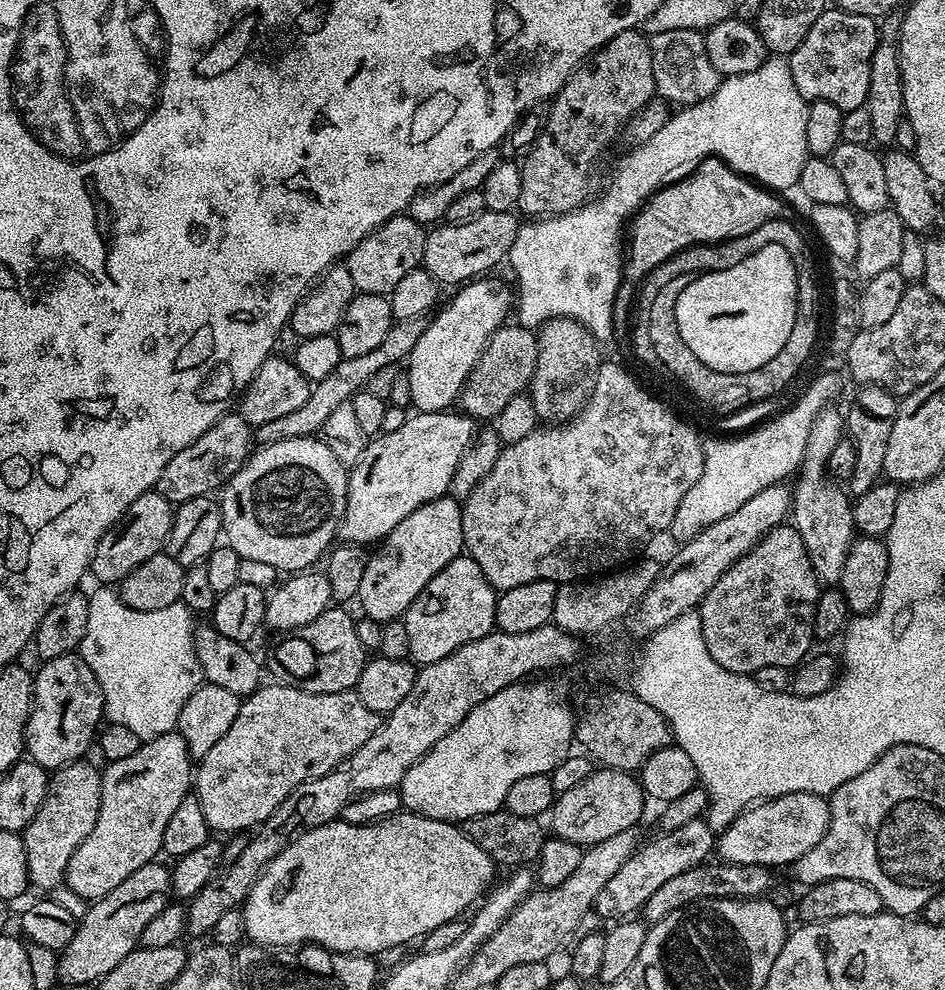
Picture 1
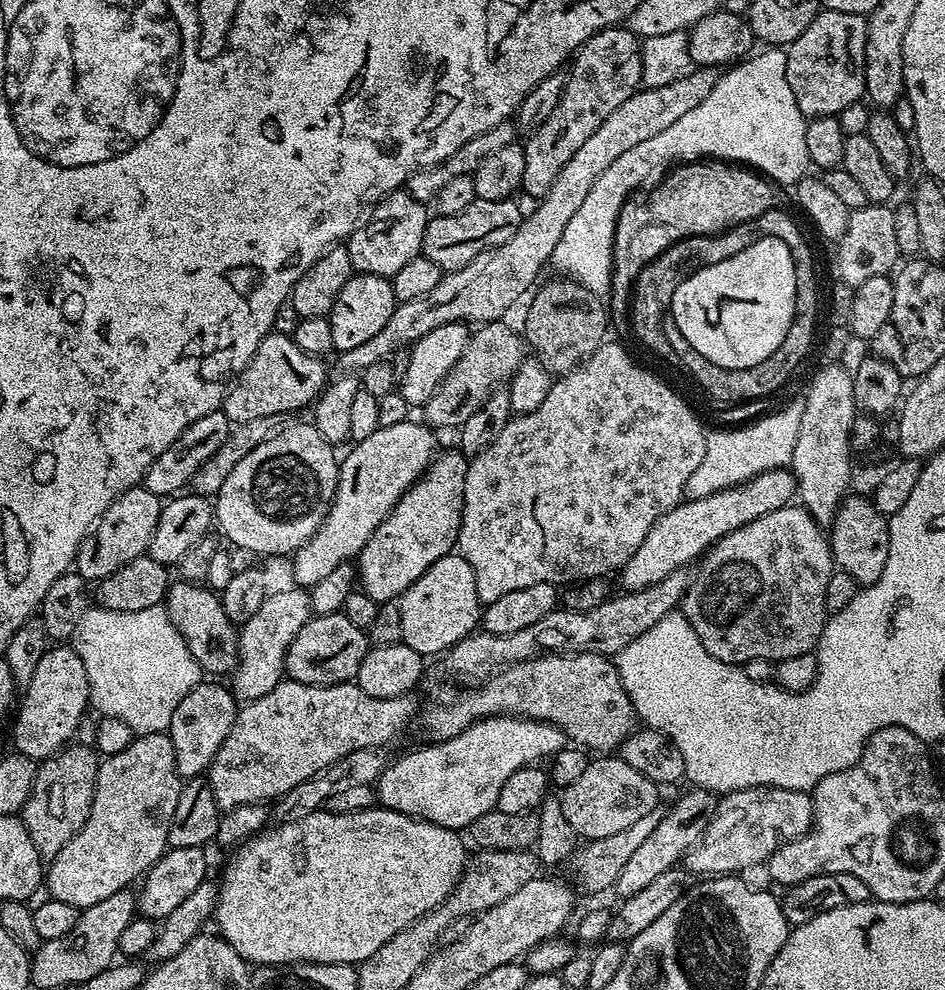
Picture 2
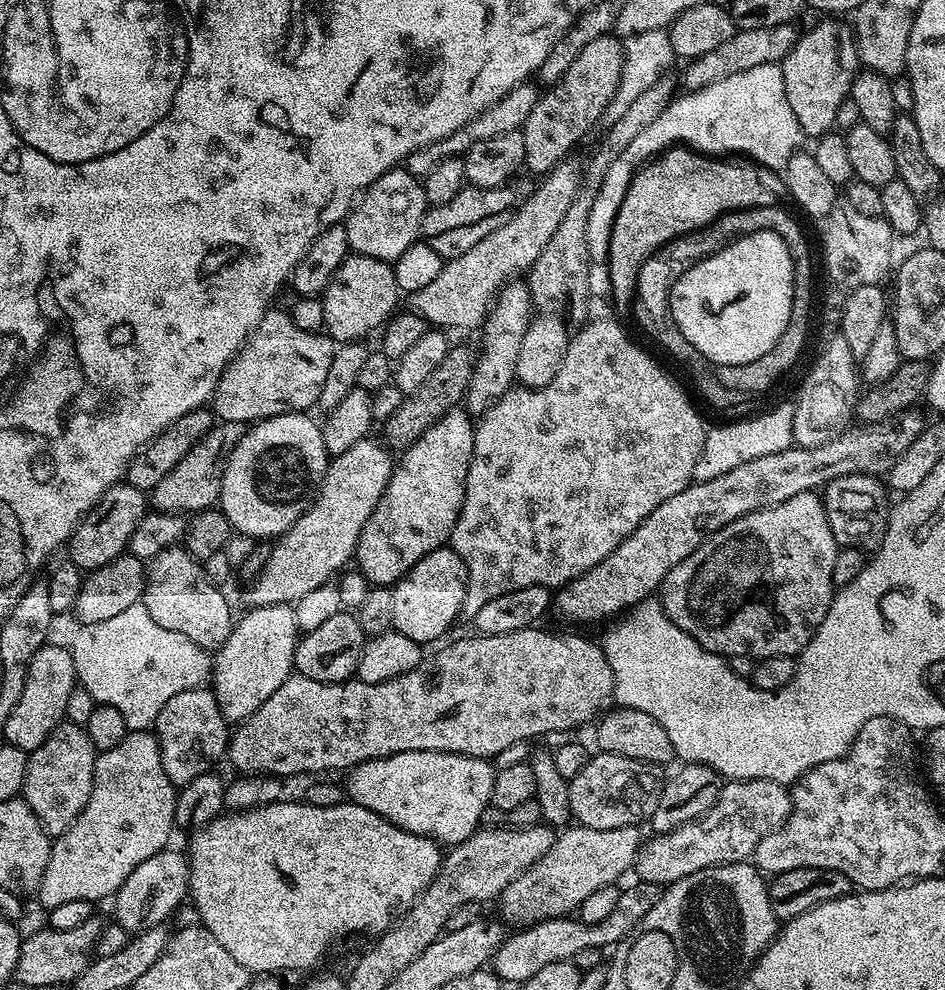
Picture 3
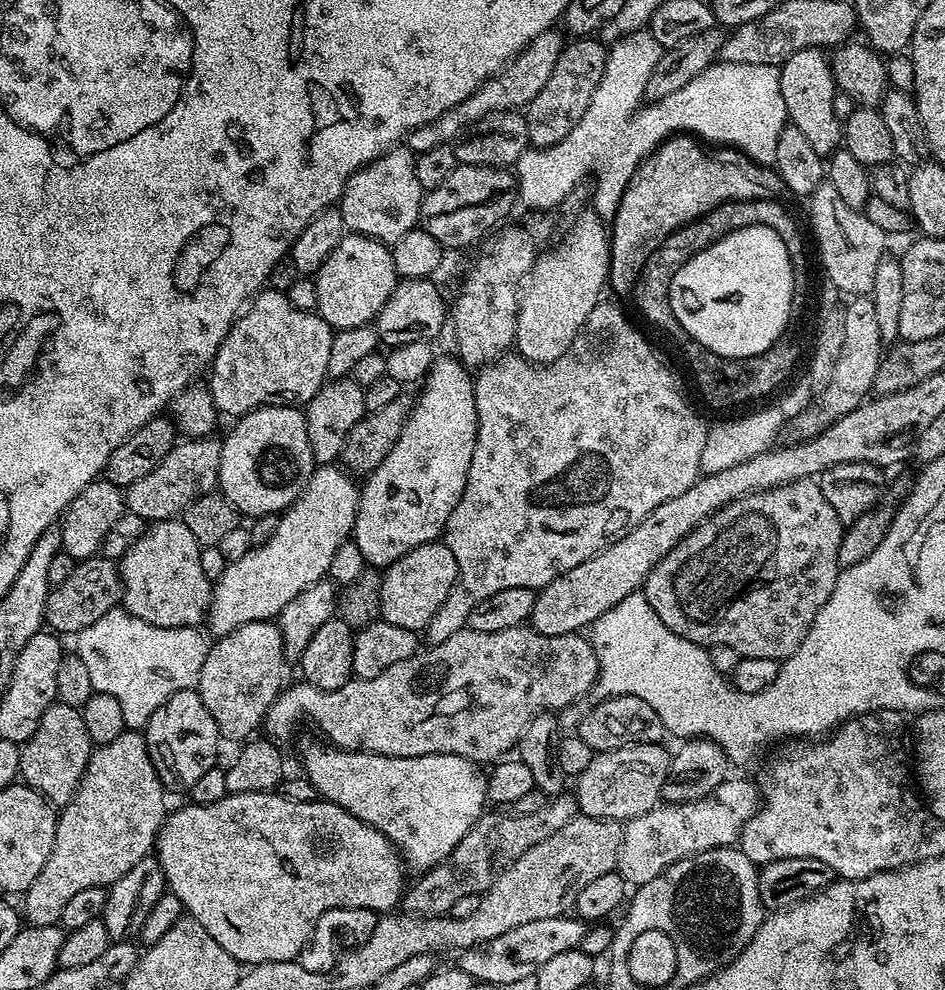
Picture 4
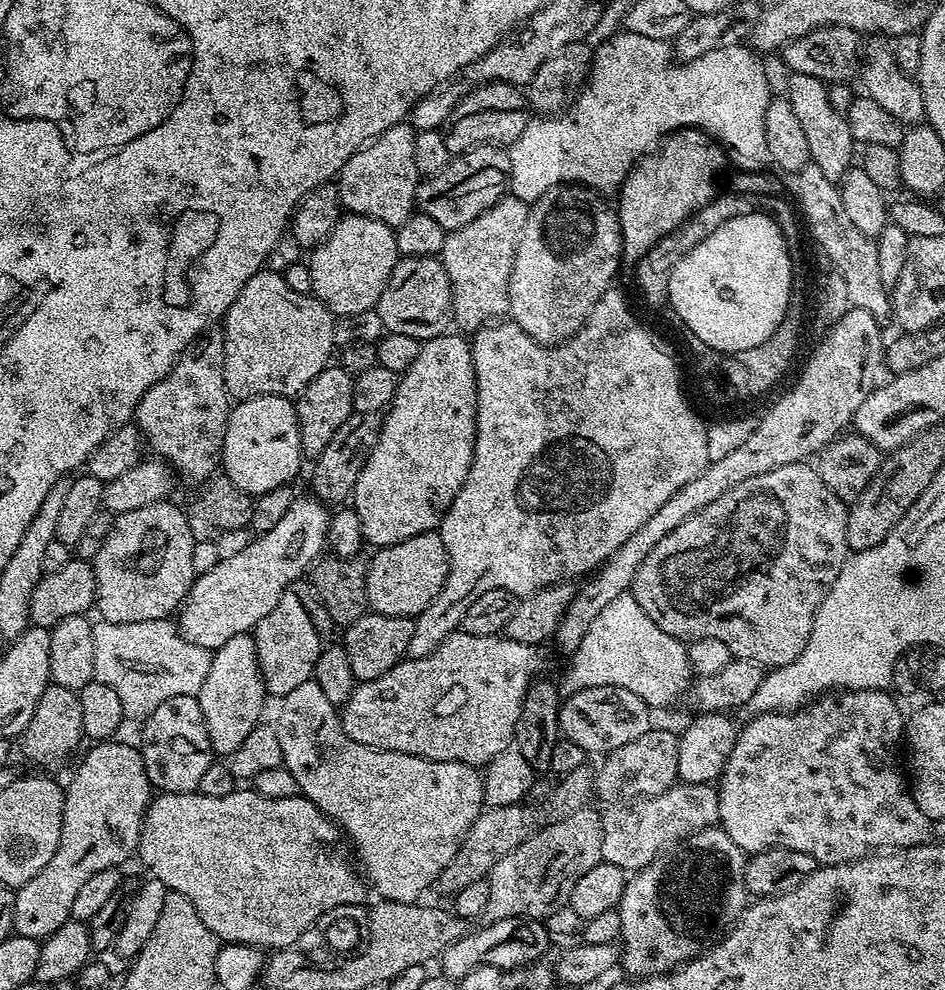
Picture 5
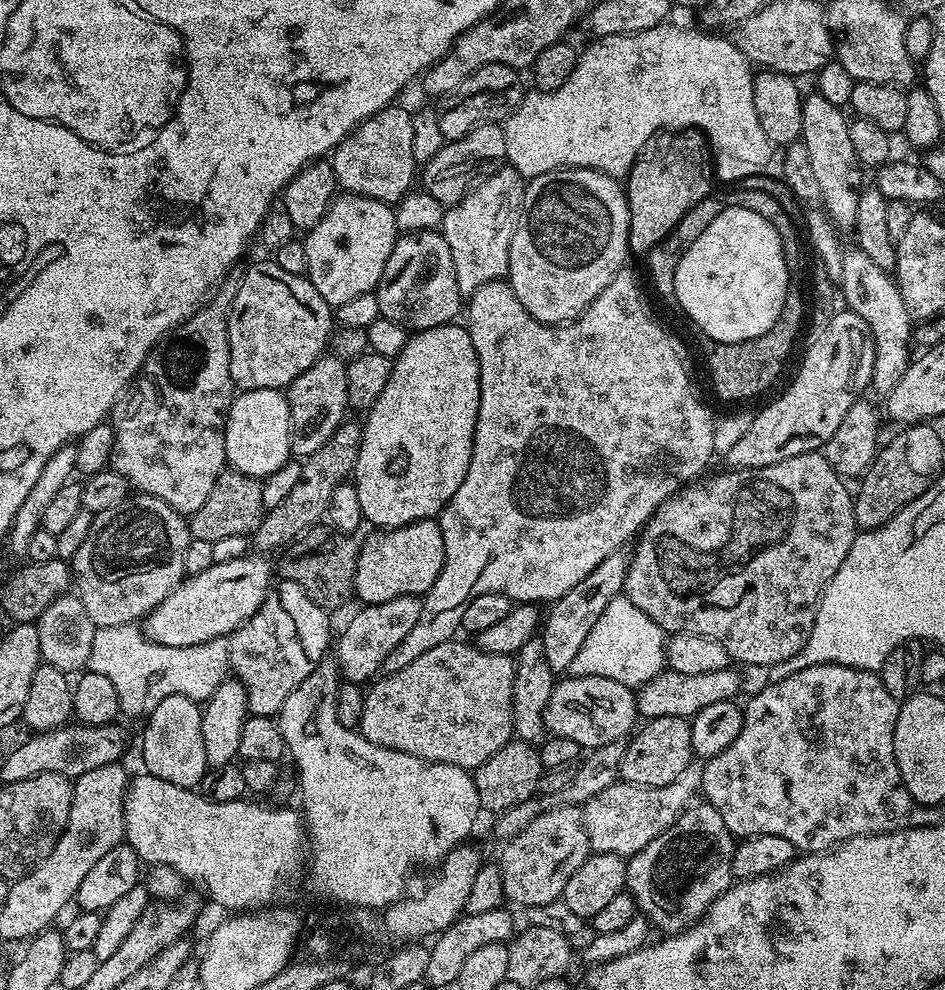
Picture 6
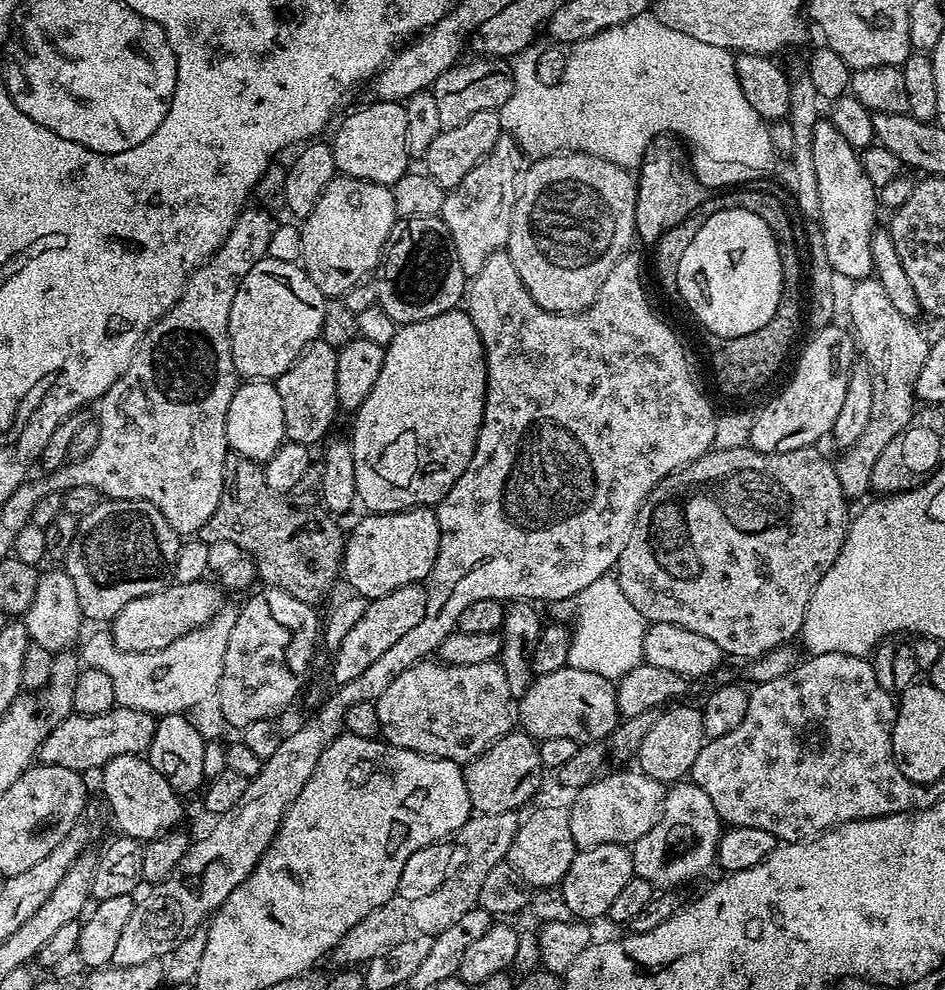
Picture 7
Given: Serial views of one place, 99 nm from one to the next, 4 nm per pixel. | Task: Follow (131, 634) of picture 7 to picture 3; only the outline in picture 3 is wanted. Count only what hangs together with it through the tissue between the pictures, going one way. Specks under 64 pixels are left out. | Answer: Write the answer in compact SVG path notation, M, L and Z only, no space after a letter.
M365 438L350 446L346 454L329 459L318 495L298 522L273 543L265 568L247 585L247 603L251 607L292 604L301 600L310 590L318 590L318 586L329 583L345 567L343 564L355 557L362 526L366 526L376 509L394 467L393 453L379 439L372 439Z

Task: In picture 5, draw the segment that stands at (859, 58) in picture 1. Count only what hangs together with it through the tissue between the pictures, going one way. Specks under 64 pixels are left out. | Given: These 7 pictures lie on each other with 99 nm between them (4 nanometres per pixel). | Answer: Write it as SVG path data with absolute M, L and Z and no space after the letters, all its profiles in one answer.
M792 74L787 78L789 80L786 98L790 106L794 106L794 115L798 117L798 123L806 133L806 142L810 145L810 161L820 167L826 178L839 182L854 164L854 141L850 134L848 117L845 113L834 110L834 106L830 106L828 85L824 81L810 74Z

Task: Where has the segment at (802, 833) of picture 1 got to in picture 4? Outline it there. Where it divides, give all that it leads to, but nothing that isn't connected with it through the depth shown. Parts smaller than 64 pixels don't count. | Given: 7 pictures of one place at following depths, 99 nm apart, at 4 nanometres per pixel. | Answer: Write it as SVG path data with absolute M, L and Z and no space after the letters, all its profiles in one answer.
M729 778L712 791L711 796L703 796L701 800L687 800L681 804L669 804L661 802L651 808L646 814L638 814L638 818L627 821L623 825L624 833L616 859L616 871L628 886L639 886L658 878L674 862L678 862L687 856L693 856L699 852L705 852L711 848L727 848L735 845L740 838L740 832L746 826L746 822L754 815L762 803L762 797L757 785L748 780L735 780Z

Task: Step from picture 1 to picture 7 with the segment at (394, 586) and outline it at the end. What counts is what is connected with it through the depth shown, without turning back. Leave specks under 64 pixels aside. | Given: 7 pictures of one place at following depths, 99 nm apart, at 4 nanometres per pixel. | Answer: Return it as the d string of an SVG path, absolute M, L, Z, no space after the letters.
M454 307L449 312L438 314L434 318L426 318L422 322L401 324L396 329L394 338L384 349L382 374L378 374L370 395L366 402L362 402L360 409L354 413L356 420L352 424L352 453L354 454L354 486L356 499L361 505L365 504L369 513L373 512L404 512L407 508L423 508L435 506L440 499L462 478L462 470L470 466L470 458L474 458L474 446L478 442L480 427L484 425L484 403L488 397L488 361L484 358L484 343L480 340L474 322L469 318L467 311Z

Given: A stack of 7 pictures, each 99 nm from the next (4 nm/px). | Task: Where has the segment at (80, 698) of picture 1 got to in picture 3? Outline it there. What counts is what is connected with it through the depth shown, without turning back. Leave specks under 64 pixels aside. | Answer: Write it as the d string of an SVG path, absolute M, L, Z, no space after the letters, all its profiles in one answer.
M49 642L34 654L30 660L30 670L26 674L26 686L22 689L22 698L18 698L18 706L14 706L3 739L9 744L18 746L23 752L33 752L46 742L46 738L66 720L66 704L70 702L70 694L78 687L76 667L71 651L55 642Z

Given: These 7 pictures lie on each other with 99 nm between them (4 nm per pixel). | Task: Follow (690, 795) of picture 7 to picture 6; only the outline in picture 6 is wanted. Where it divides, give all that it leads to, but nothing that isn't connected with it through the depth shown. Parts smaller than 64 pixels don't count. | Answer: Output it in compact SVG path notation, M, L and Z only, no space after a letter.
M696 802L682 813L670 827L662 830L650 846L638 850L638 854L627 857L626 888L632 893L639 915L660 934L684 932L704 917L706 910L734 883L732 875L732 831L722 822L722 814L707 802Z

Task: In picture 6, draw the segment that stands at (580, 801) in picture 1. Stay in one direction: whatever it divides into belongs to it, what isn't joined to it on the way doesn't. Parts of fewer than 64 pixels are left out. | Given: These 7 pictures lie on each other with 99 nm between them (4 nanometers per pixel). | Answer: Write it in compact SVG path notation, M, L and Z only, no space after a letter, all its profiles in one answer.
M654 718L643 726L645 728L641 727L626 743L626 754L622 754L620 780L626 784L655 788L677 783L683 777L680 775L687 770L688 763L693 763L694 760L690 742L691 723L682 718Z

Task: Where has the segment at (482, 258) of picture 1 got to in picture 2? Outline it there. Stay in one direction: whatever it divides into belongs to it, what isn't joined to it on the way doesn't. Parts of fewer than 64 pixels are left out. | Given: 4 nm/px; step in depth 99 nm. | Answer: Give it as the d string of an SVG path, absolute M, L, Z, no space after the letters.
M515 199L475 200L462 214L449 216L433 215L426 226L423 255L440 267L441 273L462 270L466 262L474 262L478 254L491 248L497 248L502 242L514 238L514 234L524 223L526 216L516 205Z

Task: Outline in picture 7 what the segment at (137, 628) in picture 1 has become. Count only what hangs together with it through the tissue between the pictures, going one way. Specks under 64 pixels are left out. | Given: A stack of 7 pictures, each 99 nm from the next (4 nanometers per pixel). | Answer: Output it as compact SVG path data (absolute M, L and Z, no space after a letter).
M221 607L201 628L190 630L190 634L178 638L178 642L170 642L170 646L162 646L162 650L127 652L112 641L111 631L96 632L88 641L83 641L83 663L94 670L103 670L109 676L114 685L114 698L121 708L142 710L157 718L187 713L187 708L217 695L222 678L222 658L226 658L226 646L230 643L230 630L234 630L237 613L235 607L228 607Z

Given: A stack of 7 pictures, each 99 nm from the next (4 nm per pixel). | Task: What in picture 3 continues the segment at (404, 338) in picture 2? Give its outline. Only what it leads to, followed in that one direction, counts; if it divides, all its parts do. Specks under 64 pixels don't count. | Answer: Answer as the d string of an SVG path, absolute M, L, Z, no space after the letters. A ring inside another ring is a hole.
M795 23L769 28L741 28L731 38L710 50L710 54L702 54L697 60L687 61L688 69L682 76L682 84L688 92L696 92L699 88L714 86L714 82L722 82L722 78L730 78L733 74L742 74L742 70L751 70L753 66L780 64L790 54L798 39ZM569 158L547 173L541 179L544 181L533 190L532 197L517 207L506 226L498 226L494 234L486 234L486 238L470 246L466 254L445 260L438 278L407 297L412 307L409 309L421 320L427 320L429 325L440 330L479 329L488 319L488 312L497 296L517 278L523 277L534 266L534 262L538 262L538 256L542 250L546 250L546 242L550 242L554 230L558 230L562 218L566 218L566 210L570 210L574 198L580 192L582 179L581 165L576 165L574 160Z

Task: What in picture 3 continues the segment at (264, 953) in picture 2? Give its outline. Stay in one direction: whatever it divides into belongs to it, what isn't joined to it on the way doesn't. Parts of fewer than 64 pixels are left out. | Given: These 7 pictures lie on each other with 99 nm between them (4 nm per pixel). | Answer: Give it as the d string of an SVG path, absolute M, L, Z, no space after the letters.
M291 798L279 800L277 804L267 804L261 808L251 808L245 812L228 812L221 814L208 823L205 828L195 829L191 833L192 841L186 847L188 857L188 891L190 903L200 915L200 924L218 938L218 942L228 951L234 962L241 964L250 974L280 974L276 972L292 972L295 968L312 968L328 952L328 947L343 936L352 936L355 932L365 932L371 938L379 937L381 932L388 931L397 917L402 917L410 910L410 906L430 886L430 882L438 874L442 859L441 845L435 840L410 834L398 826L394 826L374 810L366 810L366 806L358 806L345 802L338 806L314 806L307 802L295 804Z

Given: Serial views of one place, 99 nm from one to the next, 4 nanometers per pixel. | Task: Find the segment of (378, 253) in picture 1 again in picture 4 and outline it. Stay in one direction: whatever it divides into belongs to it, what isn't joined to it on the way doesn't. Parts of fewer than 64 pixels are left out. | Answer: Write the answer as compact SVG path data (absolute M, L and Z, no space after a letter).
M406 146L391 148L357 170L346 182L338 201L342 222L349 233L369 236L386 245L394 245L420 223L420 204L425 189L421 188L416 173L417 153Z

